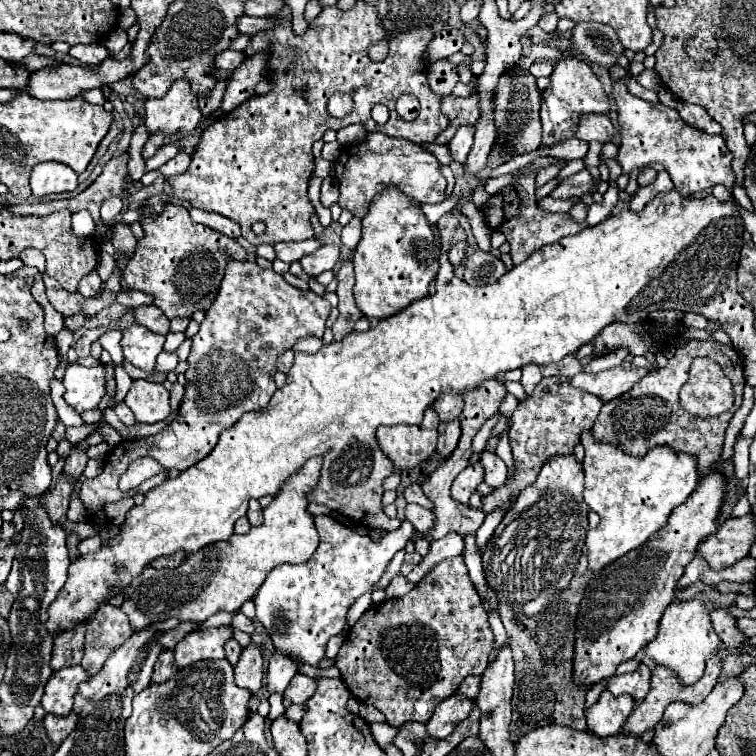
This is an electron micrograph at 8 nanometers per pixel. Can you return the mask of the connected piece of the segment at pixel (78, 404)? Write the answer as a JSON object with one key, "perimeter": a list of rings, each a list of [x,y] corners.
{"perimeter":[[[68,364],[64,370],[64,400],[68,406],[72,406],[76,412],[84,412],[90,408],[96,408],[100,398],[104,396],[104,366],[84,368],[80,364]]]}

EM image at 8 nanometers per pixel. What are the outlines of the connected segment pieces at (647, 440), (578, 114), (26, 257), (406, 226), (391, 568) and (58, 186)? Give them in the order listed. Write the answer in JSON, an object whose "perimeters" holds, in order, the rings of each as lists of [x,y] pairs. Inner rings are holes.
{"perimeters":[[[[690,340],[686,346],[678,348],[676,354],[668,360],[668,364],[652,374],[646,374],[628,394],[622,394],[620,398],[614,398],[606,402],[592,426],[592,436],[598,442],[608,442],[612,446],[618,446],[626,454],[634,458],[644,458],[648,450],[656,446],[670,446],[676,452],[684,452],[696,458],[698,462],[698,474],[706,476],[706,470],[718,460],[724,444],[724,432],[728,428],[728,422],[736,410],[740,408],[743,400],[744,372],[742,372],[742,358],[732,346],[724,346],[714,340]],[[704,356],[720,364],[724,374],[730,378],[734,390],[734,405],[728,412],[720,414],[712,420],[698,420],[692,418],[688,412],[684,412],[678,404],[678,392],[682,384],[688,380],[688,370],[694,358]]],[[[574,56],[558,60],[550,76],[550,86],[542,94],[544,94],[544,102],[540,110],[540,120],[542,120],[540,148],[548,148],[556,142],[574,138],[576,126],[584,114],[608,114],[610,112],[608,94],[604,92],[600,80],[596,78],[592,68],[584,60],[574,58]]],[[[27,248],[20,253],[19,257],[26,266],[36,266],[40,272],[45,271],[46,259],[39,250]]],[[[384,190],[374,198],[368,216],[362,220],[362,240],[354,250],[354,298],[370,324],[390,318],[410,302],[428,296],[430,284],[440,268],[440,244],[418,202],[398,190]]],[[[400,550],[400,552],[396,552],[396,556],[392,558],[392,562],[388,564],[388,568],[386,568],[386,572],[384,572],[384,576],[380,578],[380,582],[374,586],[374,588],[386,588],[388,586],[388,582],[400,572],[400,564],[402,564],[402,558],[404,558],[404,554],[406,554],[406,550]]],[[[42,162],[32,168],[30,186],[32,194],[38,198],[48,194],[72,192],[78,186],[78,174],[62,162]]]]}

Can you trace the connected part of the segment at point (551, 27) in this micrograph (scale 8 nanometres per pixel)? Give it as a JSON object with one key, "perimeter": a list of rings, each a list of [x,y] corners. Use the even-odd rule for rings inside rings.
{"perimeter":[[[555,11],[550,14],[544,15],[538,22],[538,26],[544,31],[550,33],[556,30],[560,17]]]}

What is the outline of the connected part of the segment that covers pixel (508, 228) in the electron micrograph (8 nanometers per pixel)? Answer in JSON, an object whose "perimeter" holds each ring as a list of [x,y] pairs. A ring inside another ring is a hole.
{"perimeter":[[[534,174],[522,176],[516,180],[512,186],[504,188],[500,194],[496,194],[484,208],[484,216],[490,224],[490,228],[500,230],[506,240],[510,242],[510,252],[512,252],[512,262],[522,264],[534,250],[558,242],[562,236],[570,236],[576,232],[582,232],[588,224],[578,224],[570,218],[570,214],[550,214],[538,208],[536,198],[534,198]]]}

